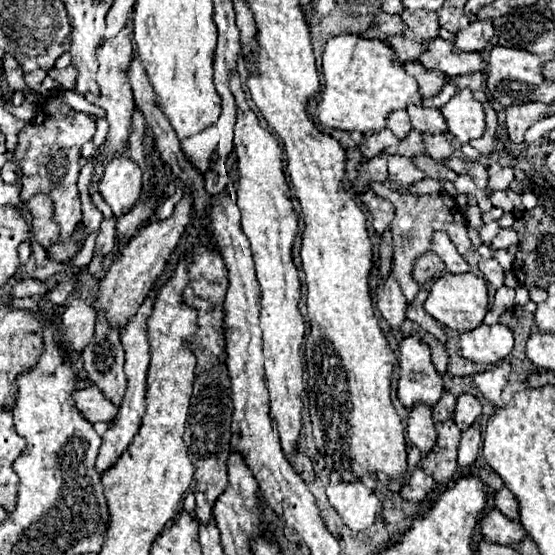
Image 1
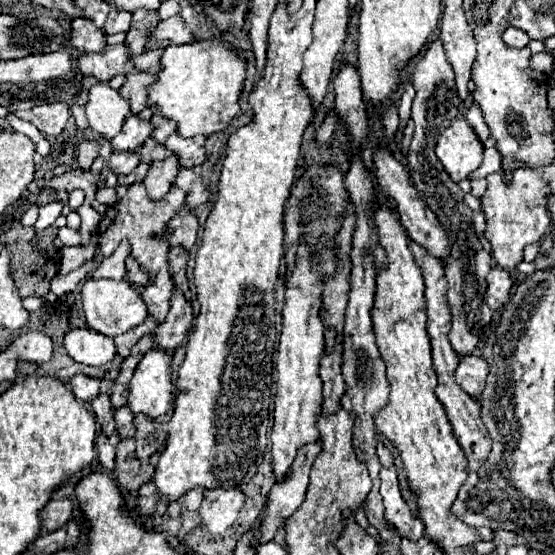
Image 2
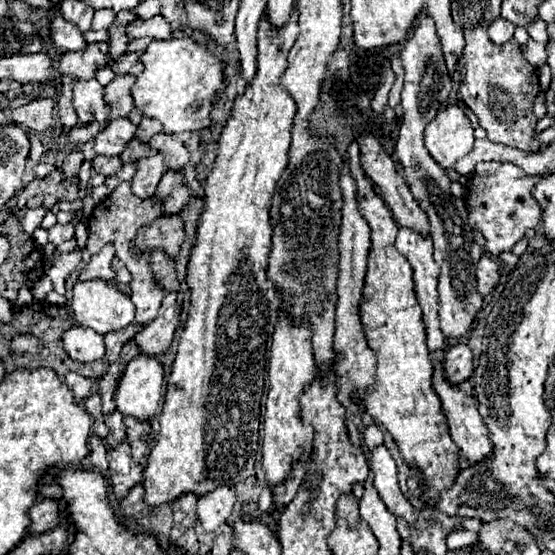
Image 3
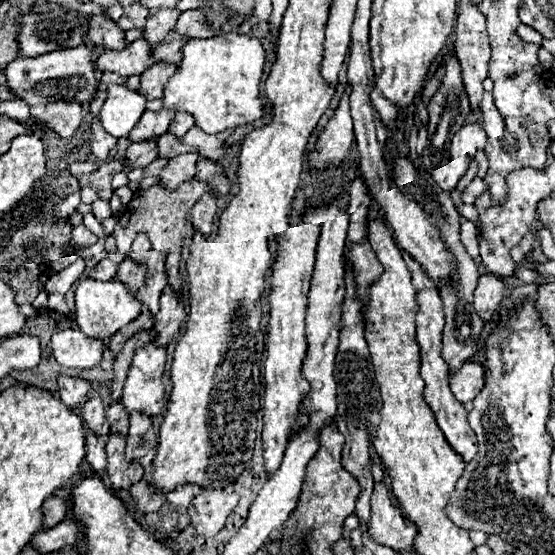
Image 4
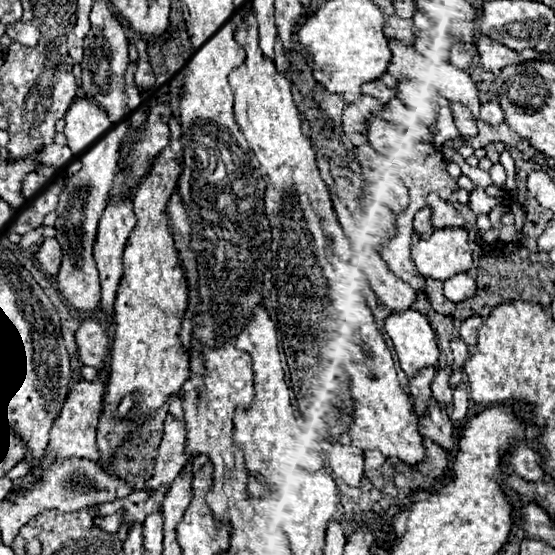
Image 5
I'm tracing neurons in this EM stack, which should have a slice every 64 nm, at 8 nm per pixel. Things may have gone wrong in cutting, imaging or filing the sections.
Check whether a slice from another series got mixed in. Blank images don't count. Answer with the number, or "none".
none

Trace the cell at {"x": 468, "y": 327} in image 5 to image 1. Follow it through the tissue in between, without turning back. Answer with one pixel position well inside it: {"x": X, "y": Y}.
{"x": 491, "y": 384}

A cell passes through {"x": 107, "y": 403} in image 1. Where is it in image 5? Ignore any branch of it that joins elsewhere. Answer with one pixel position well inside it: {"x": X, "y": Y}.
{"x": 93, "y": 339}

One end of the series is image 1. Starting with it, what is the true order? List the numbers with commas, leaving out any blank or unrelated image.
1, 4, 2, 3, 5

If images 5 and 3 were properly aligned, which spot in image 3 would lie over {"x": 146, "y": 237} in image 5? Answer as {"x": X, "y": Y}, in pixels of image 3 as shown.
{"x": 387, "y": 258}

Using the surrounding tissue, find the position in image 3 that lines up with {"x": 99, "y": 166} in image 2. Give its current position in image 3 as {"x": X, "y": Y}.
{"x": 90, "y": 164}

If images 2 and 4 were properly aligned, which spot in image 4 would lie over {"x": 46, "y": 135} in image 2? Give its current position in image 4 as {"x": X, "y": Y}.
{"x": 58, "y": 132}

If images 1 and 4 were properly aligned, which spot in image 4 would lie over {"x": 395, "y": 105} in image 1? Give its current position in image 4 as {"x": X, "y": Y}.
{"x": 193, "y": 102}

